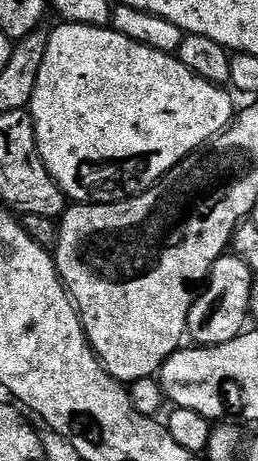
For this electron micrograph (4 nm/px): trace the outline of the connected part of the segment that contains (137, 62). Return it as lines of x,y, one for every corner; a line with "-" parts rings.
67,22
58,26
62,27
56,28
46,39
46,49
39,65
35,89
31,93
28,110
30,119
34,122
34,136
38,142
38,152
42,163
46,167
46,172
56,181
59,189
66,194
67,200
78,205
85,205
88,203
120,203
124,199
130,199
133,195
138,195
160,182
181,159
188,157
198,148
205,147
210,140
230,126
236,114
236,106
234,107
233,101
230,100
231,92
223,89
217,83
210,83
206,79
201,79
199,75
193,75
174,55
165,55
156,49
148,49
124,37
109,26
89,27

